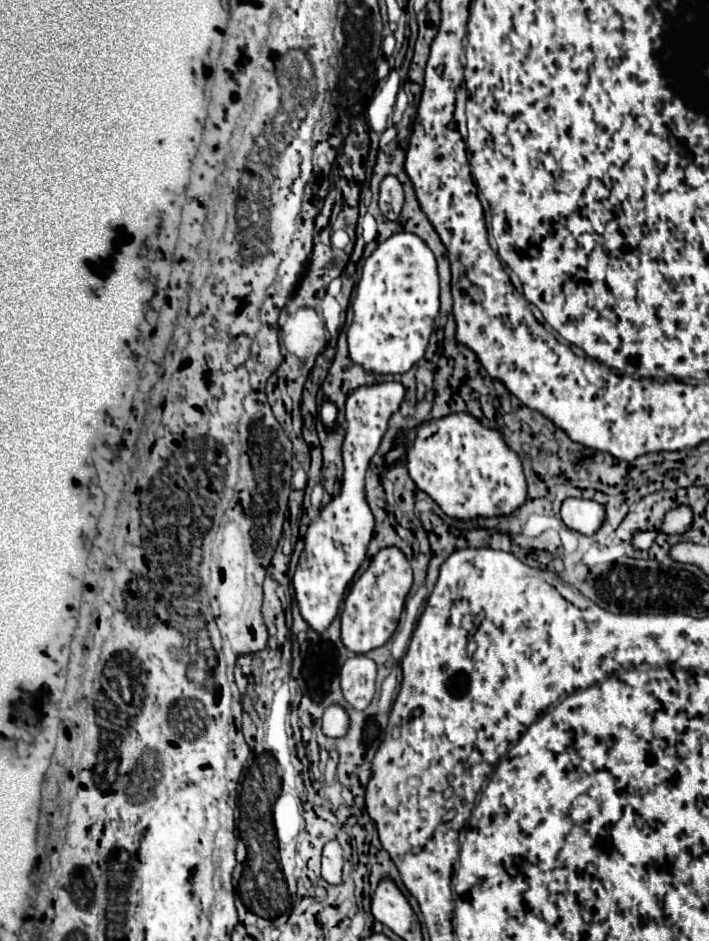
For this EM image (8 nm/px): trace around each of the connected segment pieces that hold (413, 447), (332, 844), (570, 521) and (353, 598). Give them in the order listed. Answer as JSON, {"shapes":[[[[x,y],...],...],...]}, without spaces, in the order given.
{"shapes":[[[[469,413],[429,419],[417,427],[415,435],[413,429],[395,435],[391,449],[385,453],[385,465],[391,467],[399,461],[405,463],[413,483],[453,519],[509,517],[527,501],[527,481],[519,455],[501,439],[497,429],[485,427]]],[[[329,841],[323,849],[323,877],[325,877],[325,881],[339,883],[341,867],[343,867],[343,851],[337,841]]],[[[565,499],[561,519],[569,529],[591,537],[605,523],[605,505],[593,499]]],[[[395,547],[381,549],[371,559],[369,569],[359,577],[359,581],[353,583],[345,599],[345,609],[341,613],[341,639],[345,647],[351,649],[353,653],[367,653],[375,647],[385,645],[397,629],[405,597],[411,585],[413,585],[413,571],[407,557]]]]}

